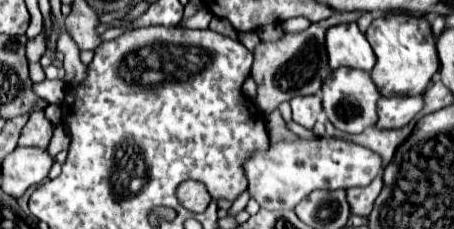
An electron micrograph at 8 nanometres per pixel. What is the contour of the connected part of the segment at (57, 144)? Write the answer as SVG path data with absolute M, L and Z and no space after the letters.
M57 124L55 130L53 130L53 138L51 138L51 144L49 144L49 154L55 158L61 150L67 150L69 146L69 132L63 124Z

